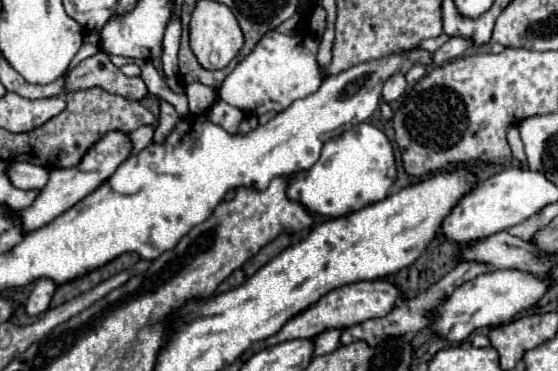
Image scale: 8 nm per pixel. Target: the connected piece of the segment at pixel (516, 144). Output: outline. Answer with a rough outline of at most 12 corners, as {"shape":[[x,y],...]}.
{"shape":[[516,125],[508,127],[512,155],[526,165],[526,153]]}

